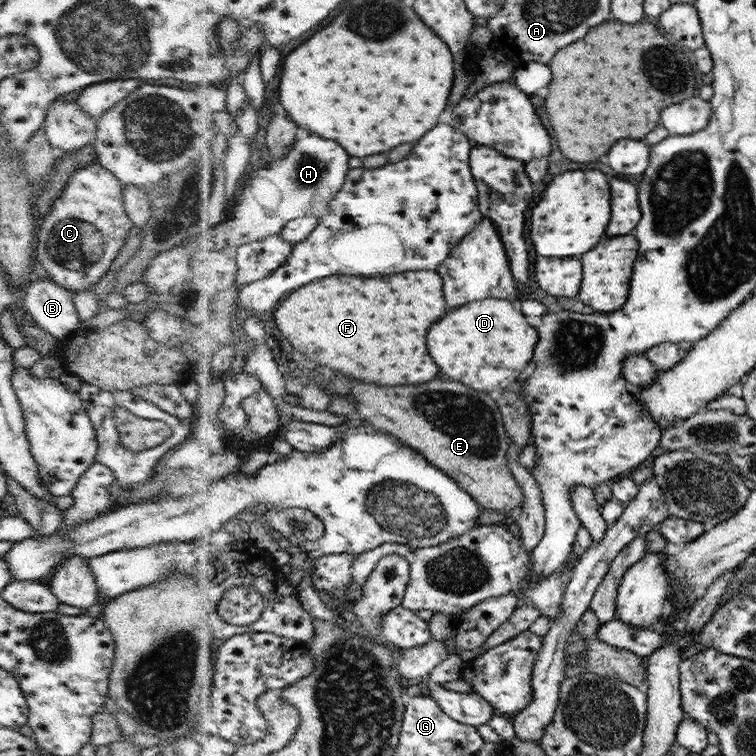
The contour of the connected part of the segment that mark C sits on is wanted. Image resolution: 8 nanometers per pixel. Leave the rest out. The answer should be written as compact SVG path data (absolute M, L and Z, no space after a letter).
M98 160L72 174L51 211L38 222L35 258L58 285L74 293L88 291L108 272L134 224L124 210L124 188Z

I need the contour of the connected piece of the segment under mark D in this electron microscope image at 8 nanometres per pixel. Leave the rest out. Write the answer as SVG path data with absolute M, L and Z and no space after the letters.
M500 298L465 304L464 308L458 308L440 320L430 332L432 356L436 356L444 374L485 393L512 387L520 378L520 372L530 366L528 362L538 343L538 334L528 326L526 318L516 312L510 302Z

